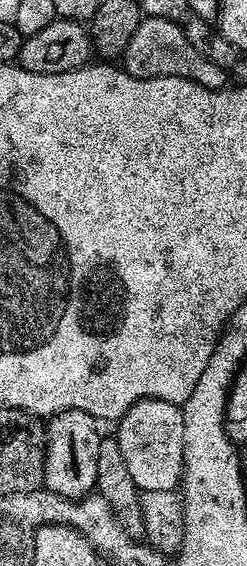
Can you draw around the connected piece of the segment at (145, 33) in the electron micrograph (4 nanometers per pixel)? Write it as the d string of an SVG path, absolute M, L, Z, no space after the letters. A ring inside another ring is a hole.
M141 17L134 36L130 36L130 44L126 44L122 69L135 78L174 76L185 78L194 84L202 84L202 88L211 90L222 90L226 86L226 81L224 82L226 70L194 49L179 21L164 18Z

